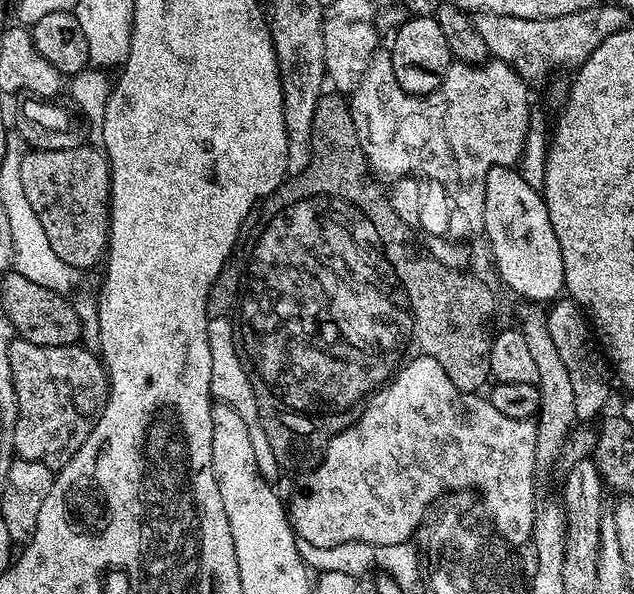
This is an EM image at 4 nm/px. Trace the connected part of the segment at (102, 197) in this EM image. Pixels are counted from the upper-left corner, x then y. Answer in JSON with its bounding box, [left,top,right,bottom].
[21,144,111,272]

